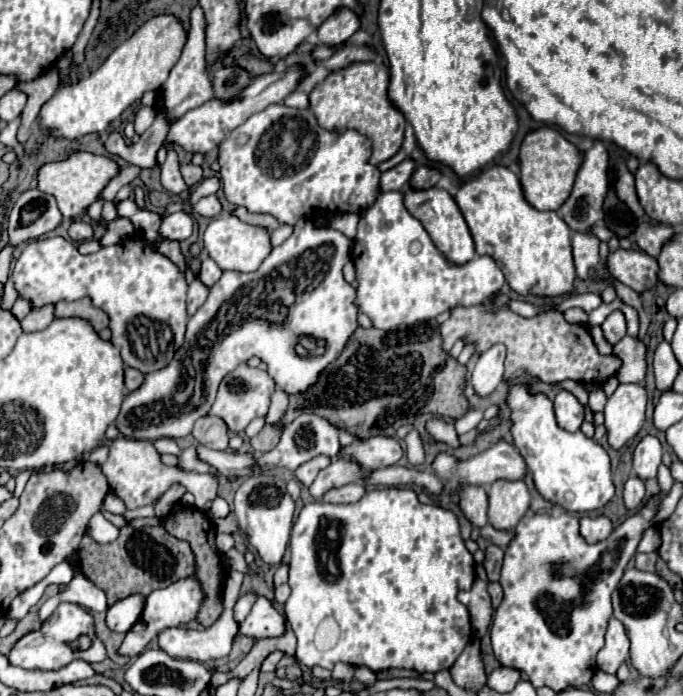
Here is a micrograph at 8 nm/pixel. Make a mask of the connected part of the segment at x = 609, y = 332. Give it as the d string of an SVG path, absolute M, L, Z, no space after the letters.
M614 310L606 322L602 324L602 330L604 330L604 336L610 344L616 344L622 336L626 336L626 320L624 320L624 314L620 310Z

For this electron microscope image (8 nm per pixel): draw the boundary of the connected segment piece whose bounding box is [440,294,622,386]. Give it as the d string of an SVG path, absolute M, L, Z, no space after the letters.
M496 294L492 300L476 306L454 306L450 318L440 324L442 350L448 352L456 340L472 344L478 354L484 354L494 344L506 346L506 370L504 380L532 380L532 382L564 382L574 380L580 384L602 386L610 376L614 376L622 362L618 356L602 356L584 324L570 324L564 320L562 312L546 312L534 318L522 318L508 308L510 298L506 294Z

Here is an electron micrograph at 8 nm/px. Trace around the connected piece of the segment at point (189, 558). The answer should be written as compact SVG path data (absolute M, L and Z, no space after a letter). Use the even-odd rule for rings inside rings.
M120 528L118 540L104 544L104 546L94 542L88 534L82 538L82 544L78 550L82 574L106 592L108 606L112 606L114 602L128 598L132 594L142 594L144 598L148 598L148 594L152 590L166 588L172 582L196 572L192 548L188 548L188 544L184 540L176 540L174 548L144 546L144 544L152 544L152 540L158 540L160 544L168 542L168 538L166 538L168 534L162 528L156 528L156 530L158 532L154 532L154 528L152 528L152 532L136 532L134 528ZM132 532L134 532L134 536L132 536Z

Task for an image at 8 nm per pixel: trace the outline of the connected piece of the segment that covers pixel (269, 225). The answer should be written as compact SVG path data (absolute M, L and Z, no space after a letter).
M236 208L234 214L236 214L240 220L244 220L246 224L260 226L260 228L264 228L264 230L268 230L268 232L272 232L272 230L276 230L276 228L280 226L280 222L278 222L276 218L272 218L272 216L268 216L268 214L250 214L250 212L244 212L244 208Z

